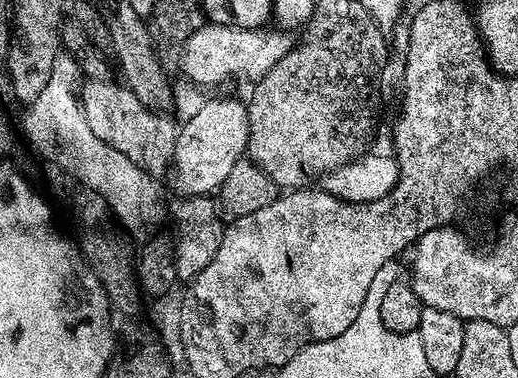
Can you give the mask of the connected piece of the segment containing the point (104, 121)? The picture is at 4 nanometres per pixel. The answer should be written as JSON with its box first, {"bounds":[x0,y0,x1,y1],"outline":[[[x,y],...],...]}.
{"bounds":[82,79,179,173],"outline":[[[92,79],[82,85],[83,112],[90,126],[100,140],[106,141],[112,147],[124,152],[130,160],[140,168],[146,168],[148,173],[166,173],[175,158],[175,143],[179,141],[179,128],[167,116],[158,116],[154,107],[148,106],[132,92],[130,87],[122,83],[110,84],[110,79]]]}

